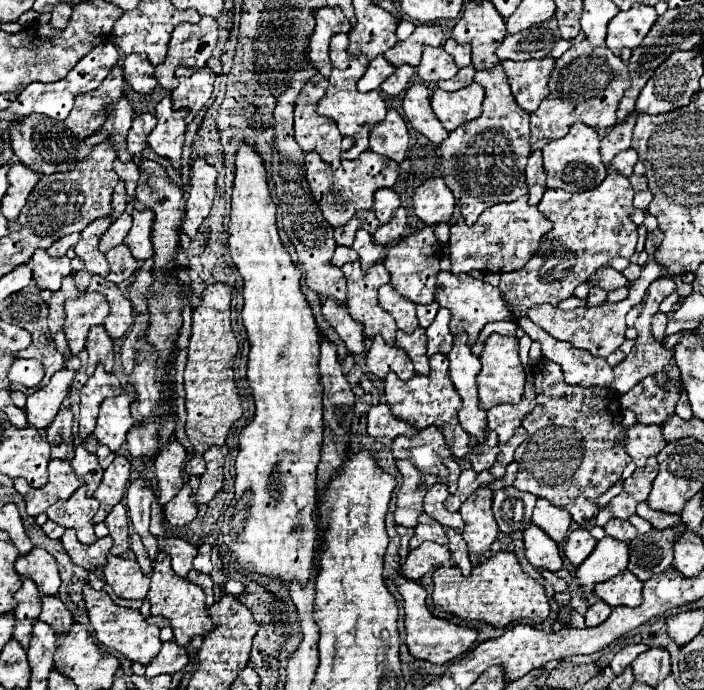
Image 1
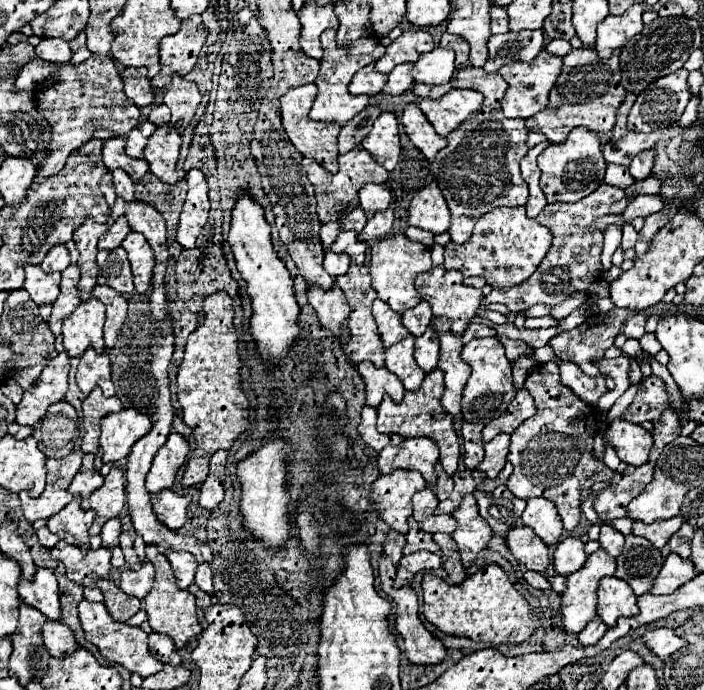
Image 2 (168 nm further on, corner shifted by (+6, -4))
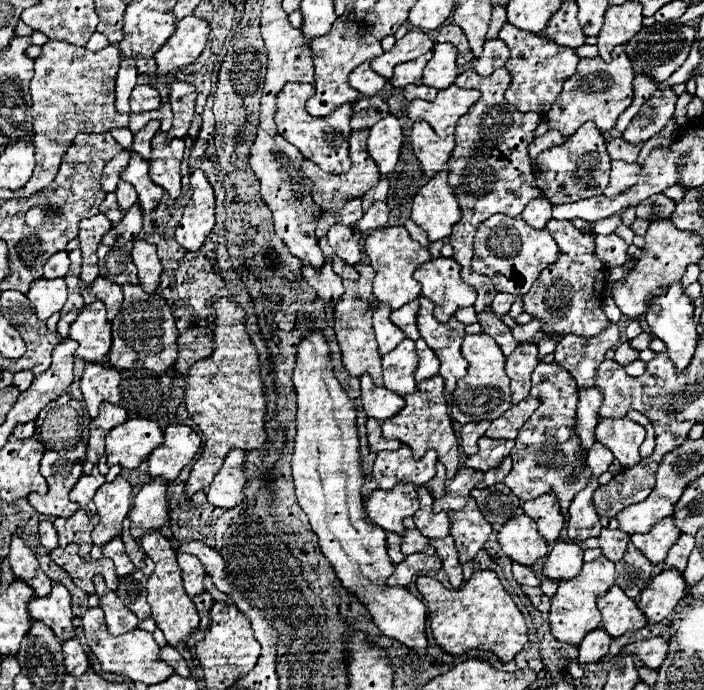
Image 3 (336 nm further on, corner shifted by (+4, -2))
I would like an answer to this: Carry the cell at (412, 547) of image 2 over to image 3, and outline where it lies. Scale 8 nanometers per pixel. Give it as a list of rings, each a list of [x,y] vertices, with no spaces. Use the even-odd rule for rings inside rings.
[[[407,529],[401,537],[401,551],[405,555],[411,555],[411,553],[427,553],[431,547],[429,547],[429,539],[423,537],[419,533],[419,529]]]

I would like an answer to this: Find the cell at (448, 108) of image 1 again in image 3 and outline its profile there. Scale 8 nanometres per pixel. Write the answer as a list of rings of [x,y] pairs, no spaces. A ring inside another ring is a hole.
[[[451,85],[437,93],[435,101],[415,99],[407,107],[407,117],[411,121],[427,121],[439,137],[447,137],[455,131],[459,117],[463,117],[471,105],[481,97],[475,89],[459,89]]]

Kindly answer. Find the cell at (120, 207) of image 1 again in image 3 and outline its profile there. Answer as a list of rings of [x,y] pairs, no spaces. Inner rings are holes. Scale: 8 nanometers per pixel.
[[[123,149],[121,153],[117,153],[103,169],[103,177],[101,177],[101,185],[103,185],[103,191],[115,191],[117,185],[119,185],[119,179],[121,179],[121,171],[127,167],[127,161],[129,161],[131,153],[127,149]]]

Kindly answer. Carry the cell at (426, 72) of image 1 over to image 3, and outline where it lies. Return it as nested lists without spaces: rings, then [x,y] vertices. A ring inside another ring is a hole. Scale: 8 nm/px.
[[[437,43],[433,59],[427,63],[423,71],[423,83],[435,89],[451,87],[455,77],[459,75],[455,57],[457,57],[457,49],[451,43]]]

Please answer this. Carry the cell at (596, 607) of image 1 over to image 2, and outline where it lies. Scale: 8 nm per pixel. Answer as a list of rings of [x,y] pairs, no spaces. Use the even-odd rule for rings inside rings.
[[[595,617],[595,619],[591,619],[591,621],[587,623],[587,627],[577,635],[577,639],[579,639],[581,645],[595,645],[595,643],[603,637],[603,633],[605,633],[607,629],[609,629],[609,627],[605,627],[605,623],[601,623],[601,619]]]

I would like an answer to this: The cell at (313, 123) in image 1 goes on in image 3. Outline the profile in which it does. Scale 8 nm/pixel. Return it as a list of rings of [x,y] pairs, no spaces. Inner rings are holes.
[[[287,83],[279,97],[277,97],[277,115],[275,115],[275,125],[277,131],[291,143],[295,145],[305,159],[311,159],[317,163],[323,171],[327,173],[347,173],[351,169],[351,159],[349,159],[349,119],[353,105],[341,105],[335,113],[327,117],[311,117],[305,109],[307,99],[315,93],[315,85],[311,83]]]

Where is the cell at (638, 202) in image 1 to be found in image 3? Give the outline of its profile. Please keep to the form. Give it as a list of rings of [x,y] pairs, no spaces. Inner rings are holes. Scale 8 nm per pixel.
[[[657,193],[657,195],[651,195],[647,201],[639,203],[637,217],[639,219],[647,219],[647,221],[669,219],[673,211],[675,211],[675,201],[665,197],[663,193]]]

